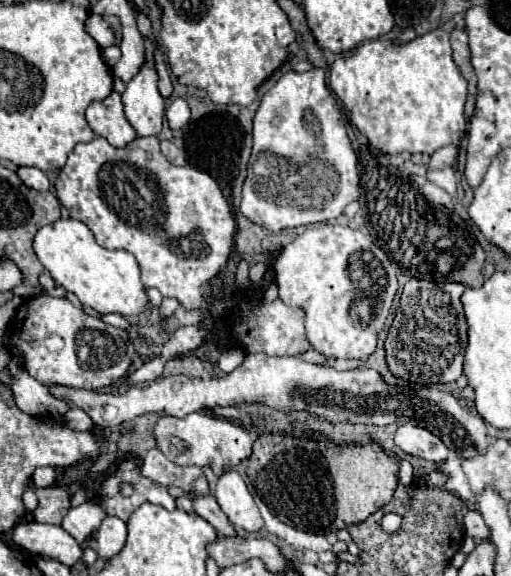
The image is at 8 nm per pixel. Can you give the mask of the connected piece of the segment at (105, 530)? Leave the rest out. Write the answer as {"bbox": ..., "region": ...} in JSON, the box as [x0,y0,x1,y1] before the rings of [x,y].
{"bbox":[82,516,128,560],"region":[[[106,516],[102,520],[100,530],[90,540],[86,540],[82,546],[84,548],[90,546],[98,552],[100,558],[110,560],[124,548],[126,534],[128,534],[126,532],[126,522],[122,522],[120,518],[114,518],[114,516]]]}

